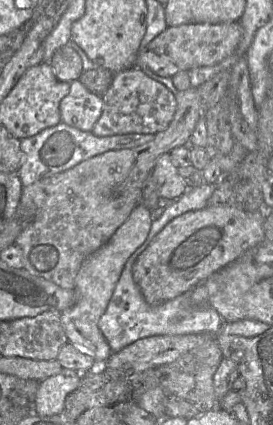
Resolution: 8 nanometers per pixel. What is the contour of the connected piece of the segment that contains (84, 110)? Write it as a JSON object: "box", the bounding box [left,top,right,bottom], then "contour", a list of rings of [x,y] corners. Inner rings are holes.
{"box":[59,80,102,132],"contour":[[[79,80],[72,81],[69,93],[59,104],[61,122],[91,132],[101,116],[102,107],[102,97],[88,91]]]}

